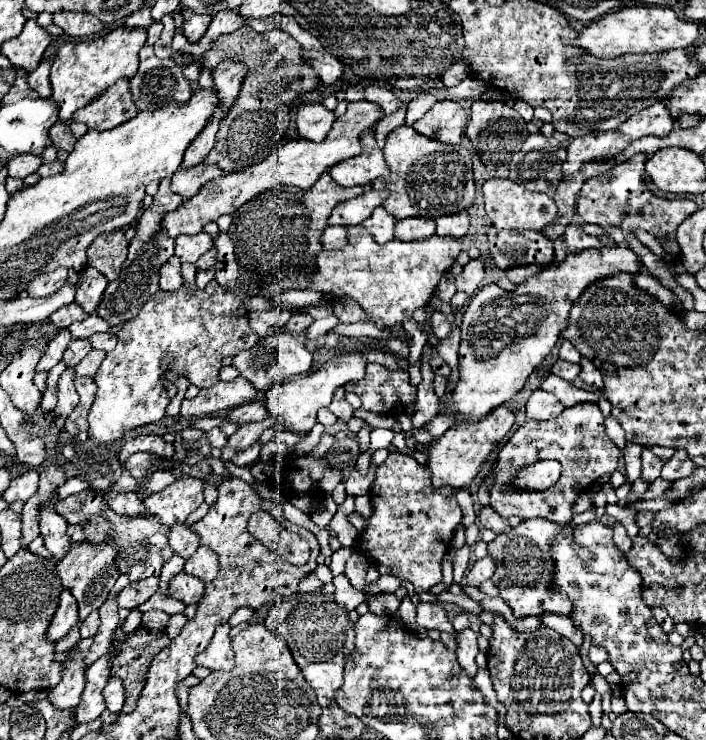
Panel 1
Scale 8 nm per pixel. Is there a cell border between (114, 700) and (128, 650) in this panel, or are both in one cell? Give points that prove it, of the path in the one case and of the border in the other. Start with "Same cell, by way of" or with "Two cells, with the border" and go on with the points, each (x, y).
Two cells, with the border (111, 675), (117, 676), (118, 678), (121, 678), (124, 681), (125, 704), (124, 707), (121, 709), (121, 713)

